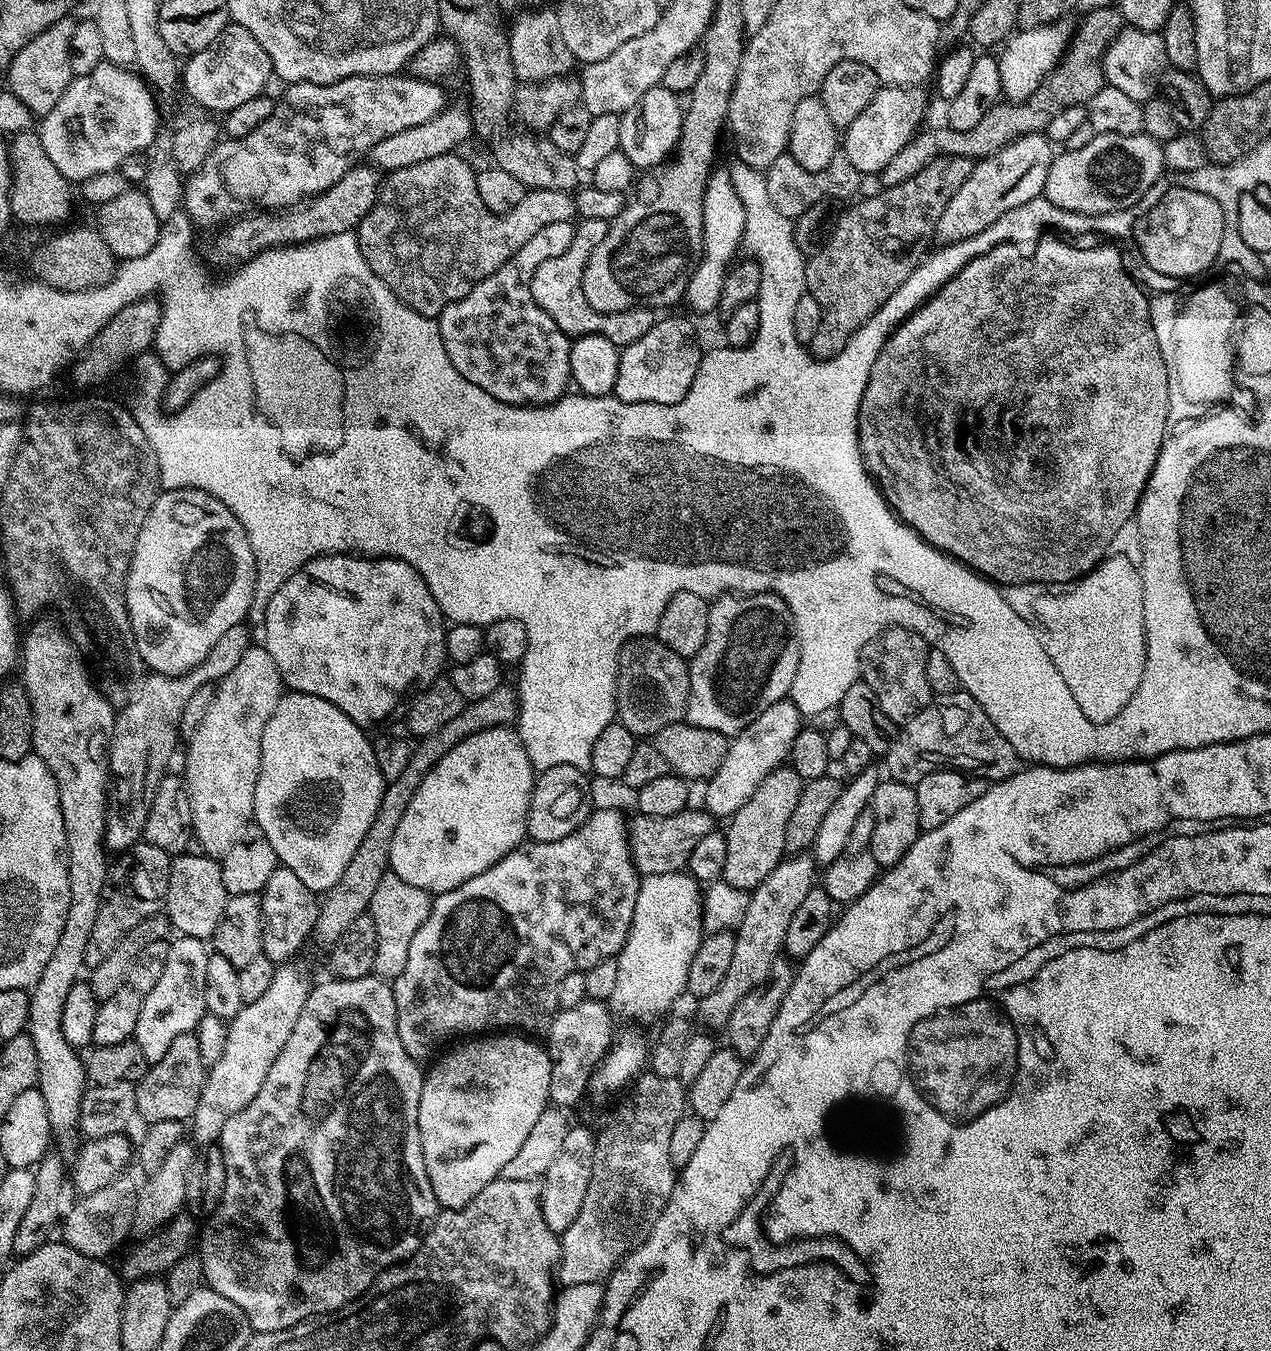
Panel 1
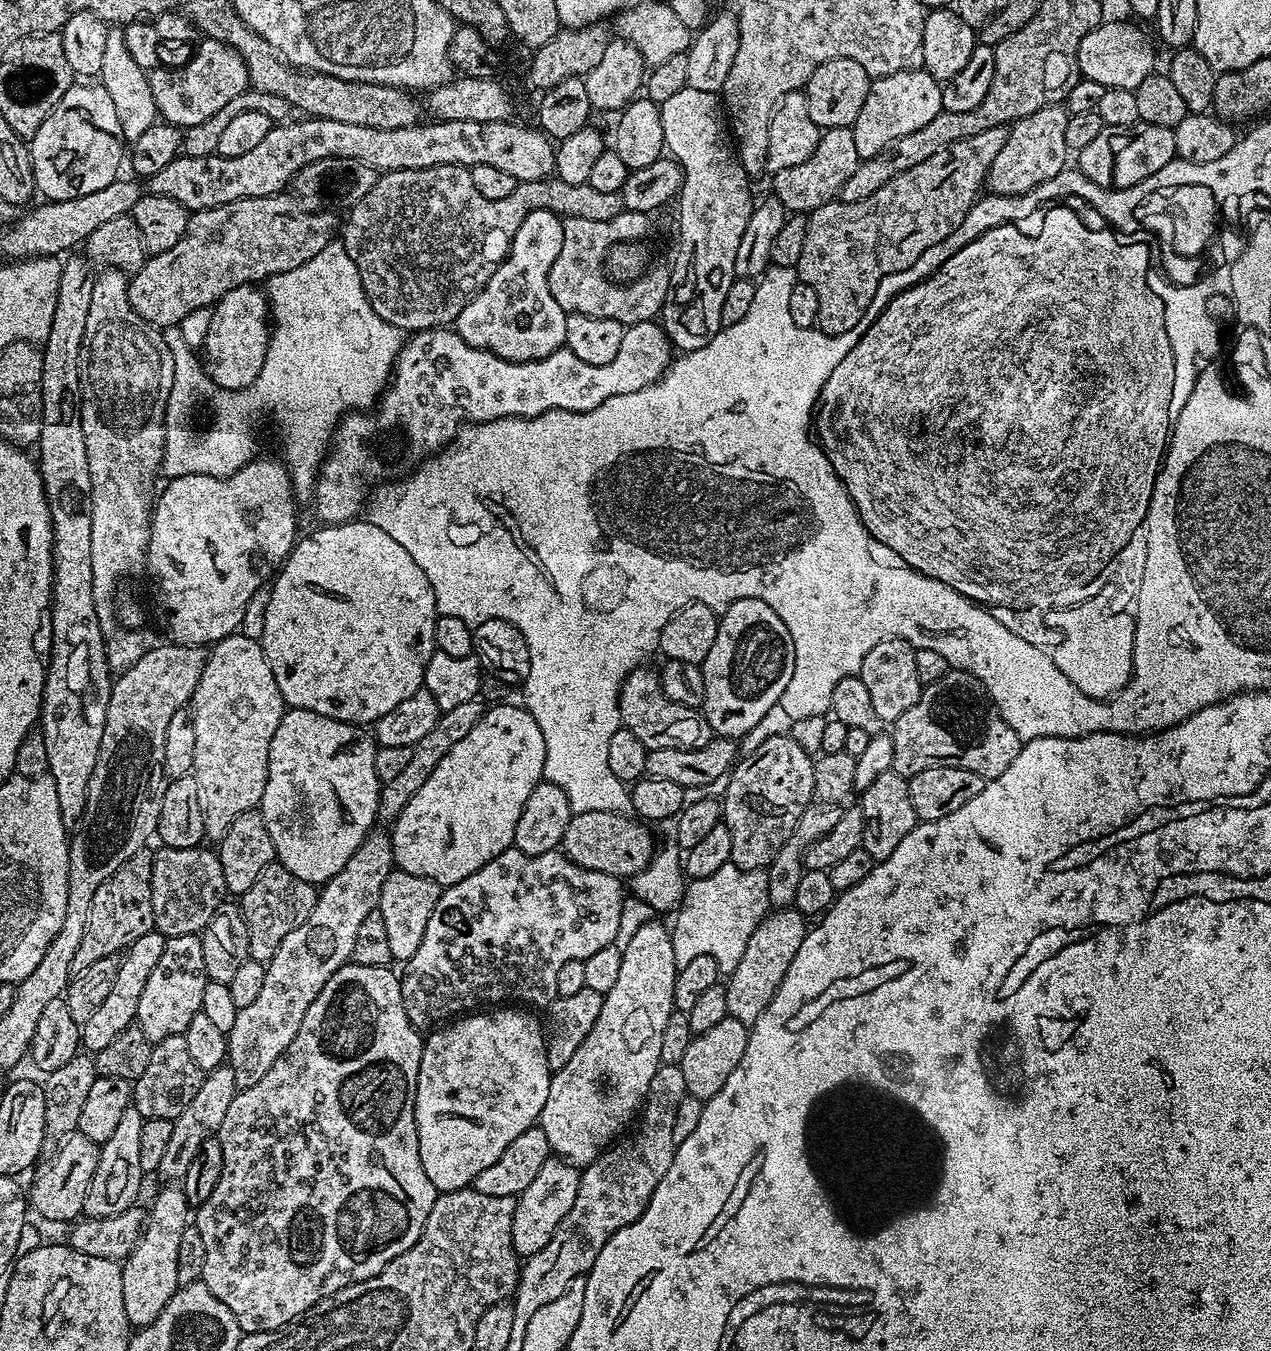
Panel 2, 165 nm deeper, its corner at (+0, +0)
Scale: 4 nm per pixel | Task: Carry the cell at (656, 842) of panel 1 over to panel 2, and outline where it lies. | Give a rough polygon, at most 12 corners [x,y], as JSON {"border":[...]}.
{"border":[[577,812],[560,848],[586,870],[631,878],[648,867],[647,823]]}

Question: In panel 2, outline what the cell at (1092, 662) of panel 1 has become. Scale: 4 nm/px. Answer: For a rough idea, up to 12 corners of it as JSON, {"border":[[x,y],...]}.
{"border":[[1048,612],[1064,630],[1044,652],[1082,694],[1132,677],[1134,616]]}

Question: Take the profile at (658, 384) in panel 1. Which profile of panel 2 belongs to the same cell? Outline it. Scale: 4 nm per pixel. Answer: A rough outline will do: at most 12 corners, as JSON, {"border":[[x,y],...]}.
{"border":[[656,320],[590,366],[510,362],[447,327],[401,343],[345,415],[312,489],[321,525],[469,422],[589,412],[672,363]]}

